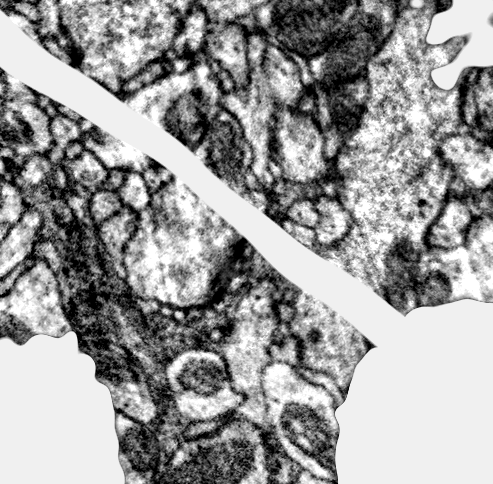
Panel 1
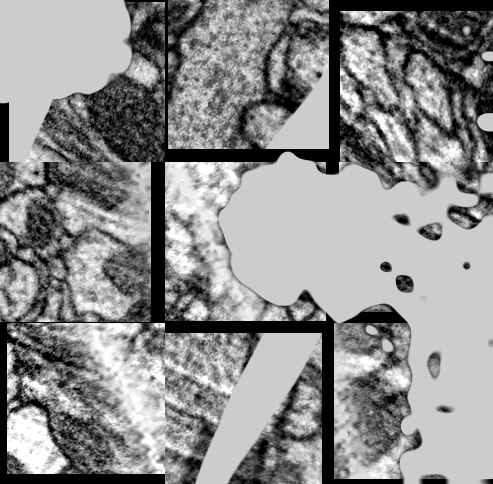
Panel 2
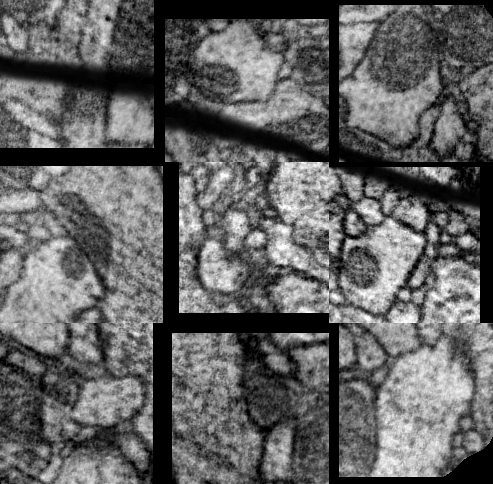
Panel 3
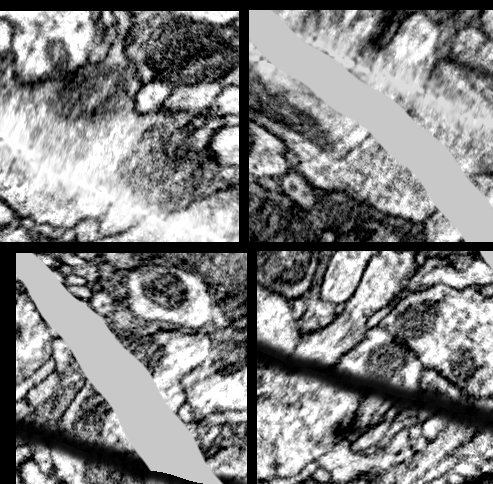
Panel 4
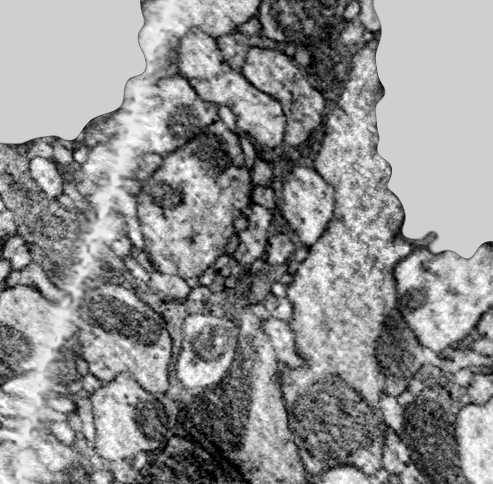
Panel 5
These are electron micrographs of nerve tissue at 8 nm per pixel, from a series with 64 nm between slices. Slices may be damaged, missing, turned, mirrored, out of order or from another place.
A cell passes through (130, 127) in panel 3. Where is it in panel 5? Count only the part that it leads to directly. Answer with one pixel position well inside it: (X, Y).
(283, 338)

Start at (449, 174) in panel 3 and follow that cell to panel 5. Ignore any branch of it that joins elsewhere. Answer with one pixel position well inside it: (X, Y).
(16, 251)

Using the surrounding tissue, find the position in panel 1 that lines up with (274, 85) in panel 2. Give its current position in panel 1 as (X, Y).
(464, 117)

